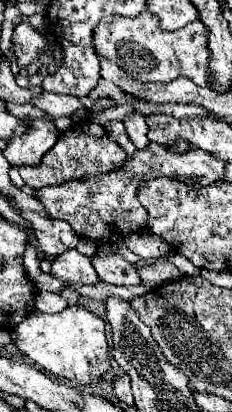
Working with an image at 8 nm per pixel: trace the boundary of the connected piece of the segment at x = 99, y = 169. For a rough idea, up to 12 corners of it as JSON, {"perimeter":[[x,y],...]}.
{"perimeter":[[75,123],[39,167],[33,189],[117,169],[127,153],[103,125]]}

